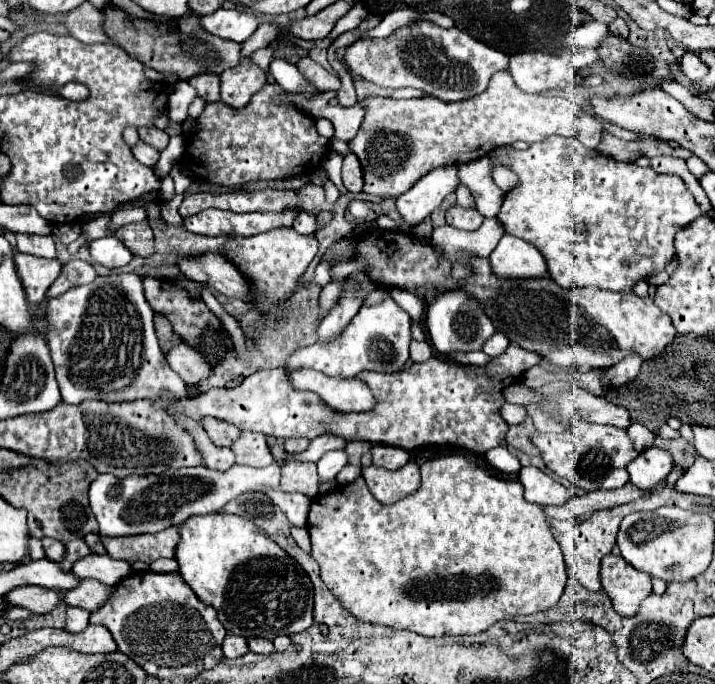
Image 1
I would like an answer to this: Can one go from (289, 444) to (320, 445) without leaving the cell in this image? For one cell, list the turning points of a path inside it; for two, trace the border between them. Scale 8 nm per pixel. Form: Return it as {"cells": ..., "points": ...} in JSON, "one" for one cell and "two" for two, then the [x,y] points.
{"cells":"two","points":[[288,454],[298,454],[302,451],[305,451],[310,446],[310,440]]}

